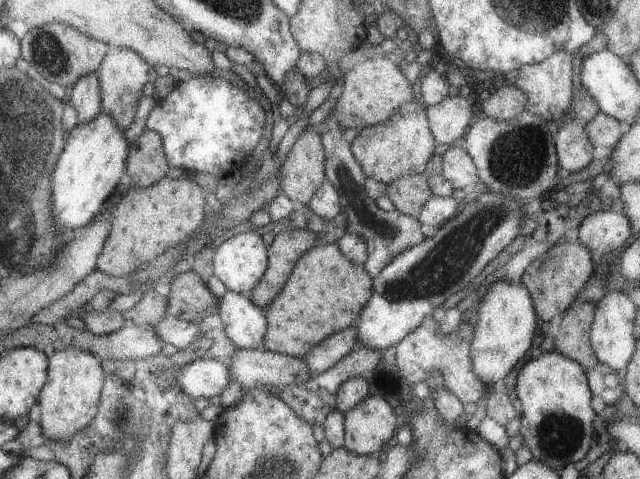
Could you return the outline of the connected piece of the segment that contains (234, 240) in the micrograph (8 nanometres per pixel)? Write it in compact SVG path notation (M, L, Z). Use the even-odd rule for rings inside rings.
M248 231L239 233L219 245L212 257L213 279L221 281L229 292L249 293L265 273L268 266L268 248L261 234Z

